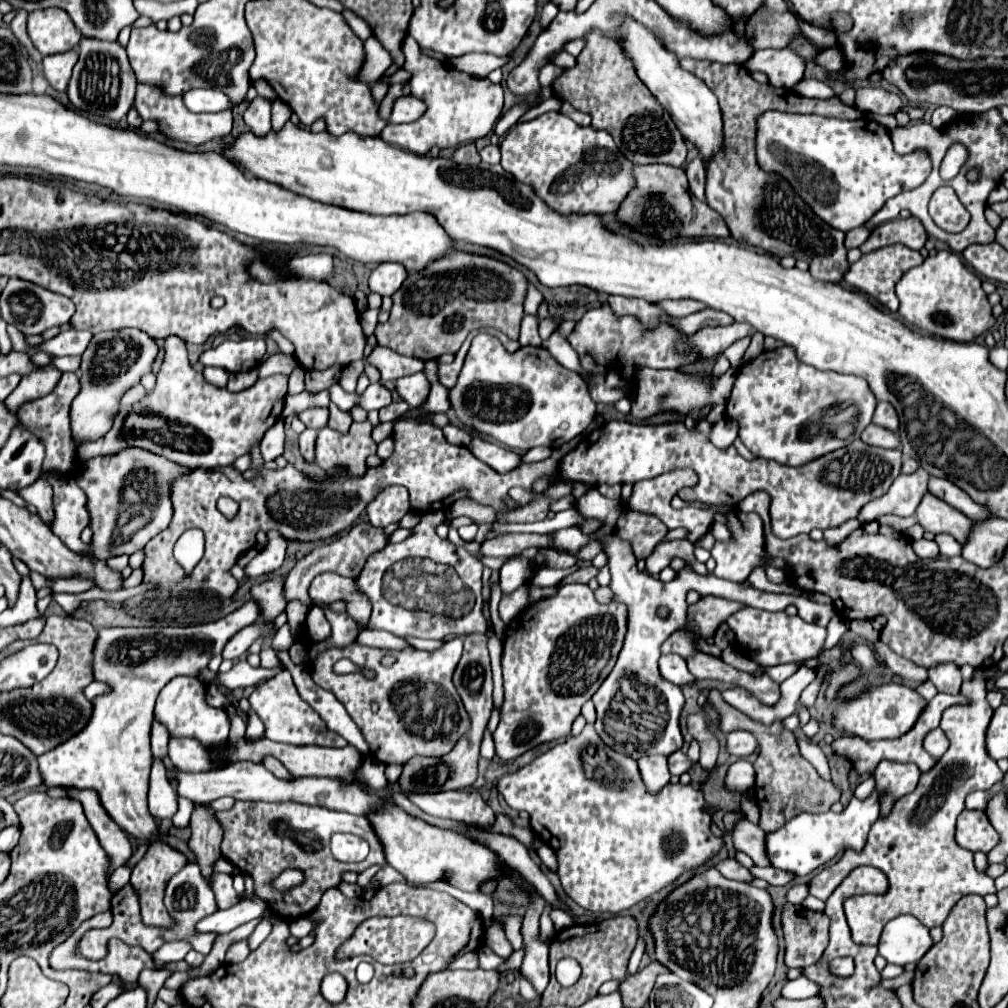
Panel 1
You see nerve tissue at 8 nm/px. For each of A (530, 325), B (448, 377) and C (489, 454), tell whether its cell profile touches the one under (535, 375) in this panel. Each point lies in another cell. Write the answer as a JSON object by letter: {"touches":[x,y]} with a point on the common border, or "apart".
{"A":{"touches":[531,344]},"B":{"touches":[466,355]},"C":{"touches":[501,444]}}

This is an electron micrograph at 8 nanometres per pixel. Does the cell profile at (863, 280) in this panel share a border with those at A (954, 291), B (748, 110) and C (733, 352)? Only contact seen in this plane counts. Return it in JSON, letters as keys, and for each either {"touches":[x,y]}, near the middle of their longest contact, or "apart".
{"A":{"touches":[899,280]},"B":{"touches":[845,272]},"C":"apart"}

